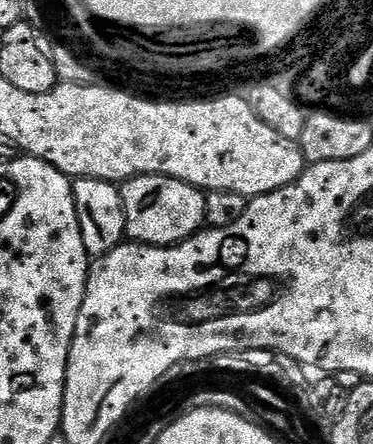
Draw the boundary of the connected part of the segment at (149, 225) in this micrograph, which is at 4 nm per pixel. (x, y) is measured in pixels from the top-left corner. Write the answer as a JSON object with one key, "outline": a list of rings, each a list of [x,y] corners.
{"outline":[[[138,175],[126,180],[121,190],[128,240],[154,247],[171,247],[196,235],[204,226],[207,196],[185,181],[168,175]]]}

